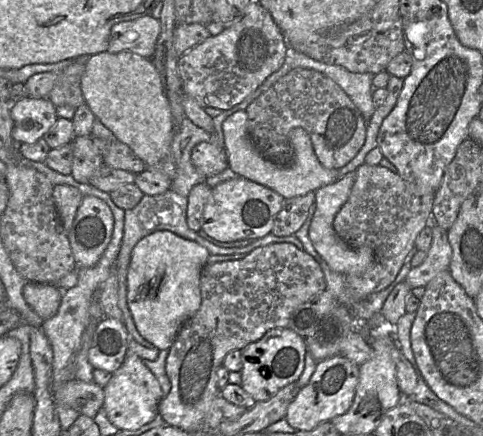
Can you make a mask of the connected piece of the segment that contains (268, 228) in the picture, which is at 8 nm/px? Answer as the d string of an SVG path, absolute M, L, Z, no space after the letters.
M244 177L226 180L211 189L205 205L202 230L221 241L256 240L272 232L274 218L285 198L274 190Z

